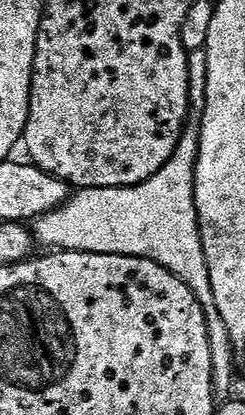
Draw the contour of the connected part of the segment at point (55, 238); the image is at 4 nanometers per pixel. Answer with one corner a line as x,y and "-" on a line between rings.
196,125
184,128
176,151
144,183
133,187
86,187
77,190
61,207
40,216
34,223
34,239
37,244
45,243
45,248
61,251
89,251
99,255
133,255
154,261
170,273
174,273
198,297
204,307
204,316
209,325
219,320
218,305
214,301
214,289
210,287
210,269
206,269
206,253
202,249
200,222
194,201
196,166
200,152
200,129

